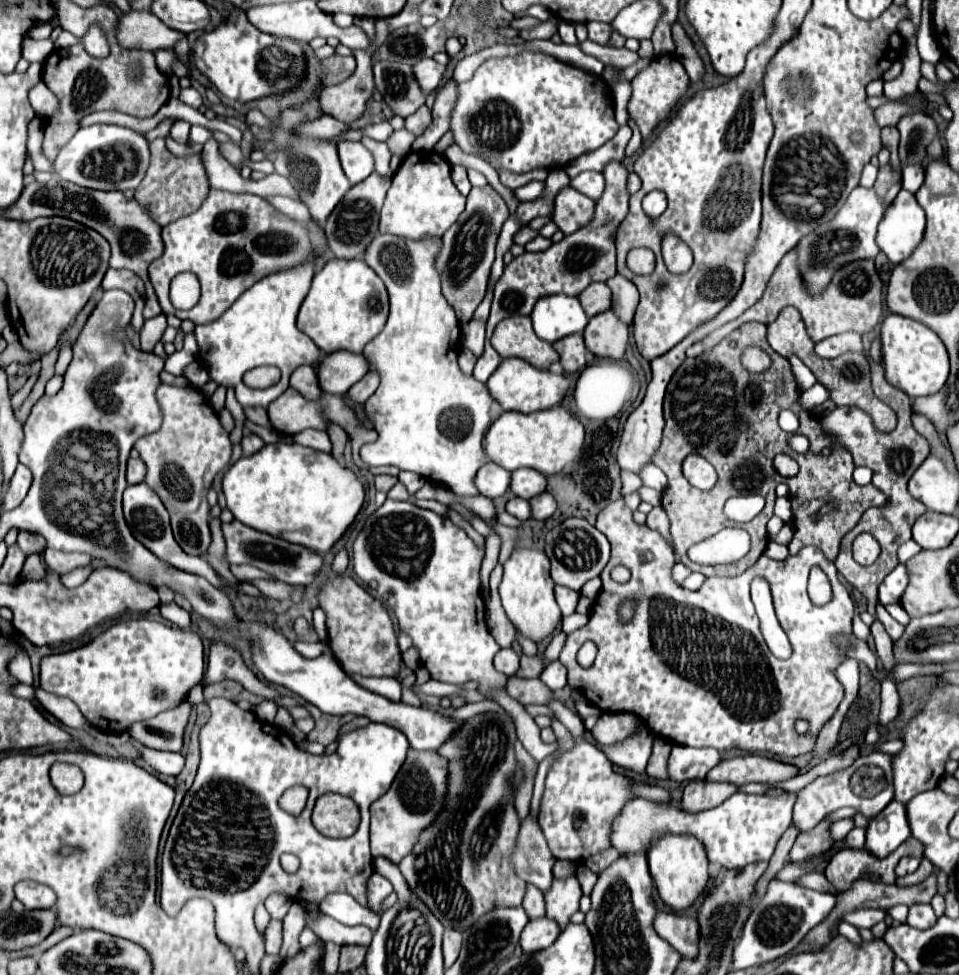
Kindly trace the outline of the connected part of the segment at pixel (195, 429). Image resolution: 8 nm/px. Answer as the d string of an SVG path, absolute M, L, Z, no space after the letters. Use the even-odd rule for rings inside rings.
M159 384L157 388L157 402L163 414L163 424L157 432L147 434L135 442L135 450L141 454L141 460L145 460L147 476L145 484L161 498L167 512L171 514L171 528L177 544L183 548L183 552L191 556L207 556L207 548L211 544L211 530L209 530L209 506L207 506L207 492L213 484L213 478L225 470L231 462L231 440L229 432L221 426L217 412L209 406L209 400L205 394L195 386L169 386Z

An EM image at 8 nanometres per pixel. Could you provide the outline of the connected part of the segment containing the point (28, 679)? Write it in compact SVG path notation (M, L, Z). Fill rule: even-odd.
M21 654L15 660L11 660L9 672L13 676L19 676L19 682L23 682L27 686L33 686L33 672L31 672L31 662L29 662L28 654Z

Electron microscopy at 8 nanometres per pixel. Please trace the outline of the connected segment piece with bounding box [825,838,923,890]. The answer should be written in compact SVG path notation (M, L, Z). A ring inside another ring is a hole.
M915 838L905 840L905 844L901 844L887 858L877 858L871 852L867 852L865 848L863 850L845 848L845 850L839 850L837 854L833 854L829 866L825 868L825 876L839 890L847 890L853 880L857 880L865 874L869 874L873 878L879 876L883 882L893 884L897 878L897 874L895 874L897 862L904 856L918 857L921 854L923 854L923 846Z

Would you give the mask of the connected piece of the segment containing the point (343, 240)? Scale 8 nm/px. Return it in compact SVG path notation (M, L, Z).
M371 174L369 178L365 178L361 184L355 184L345 196L343 200L337 204L337 208L331 212L329 220L325 222L323 230L327 234L327 242L329 242L329 250L333 252L333 256L337 258L361 258L365 248L369 246L369 242L373 240L377 226L379 226L379 212L385 200L385 194L389 190L391 180L383 178L379 174Z

